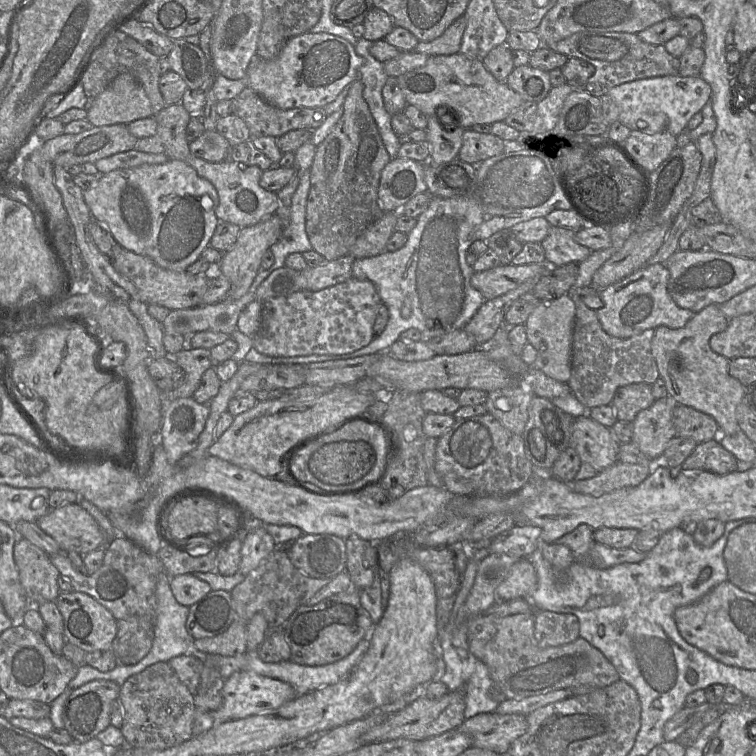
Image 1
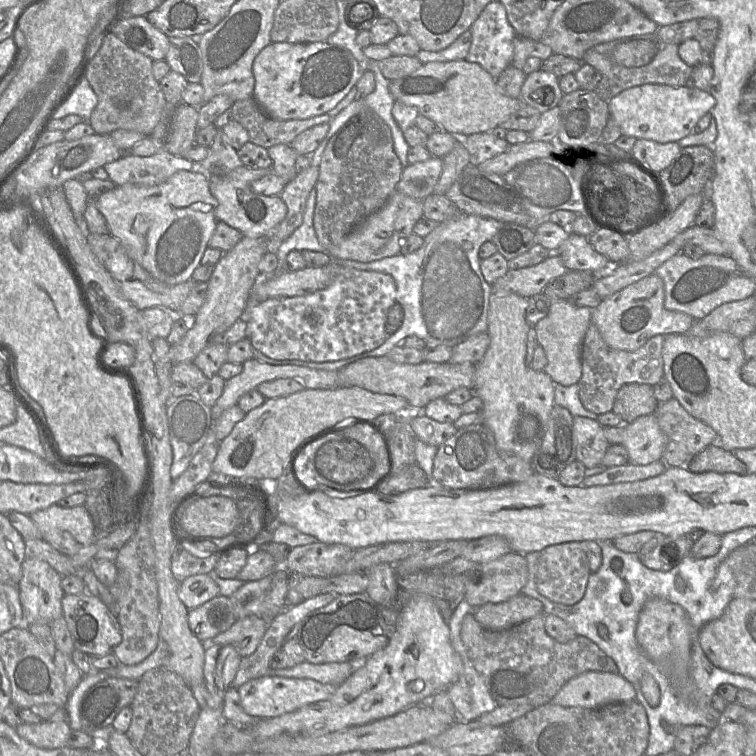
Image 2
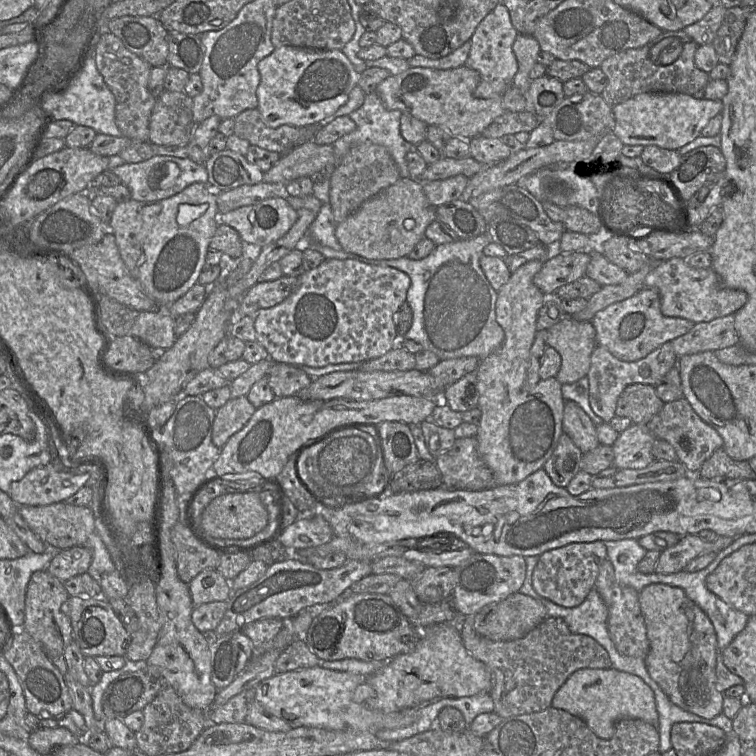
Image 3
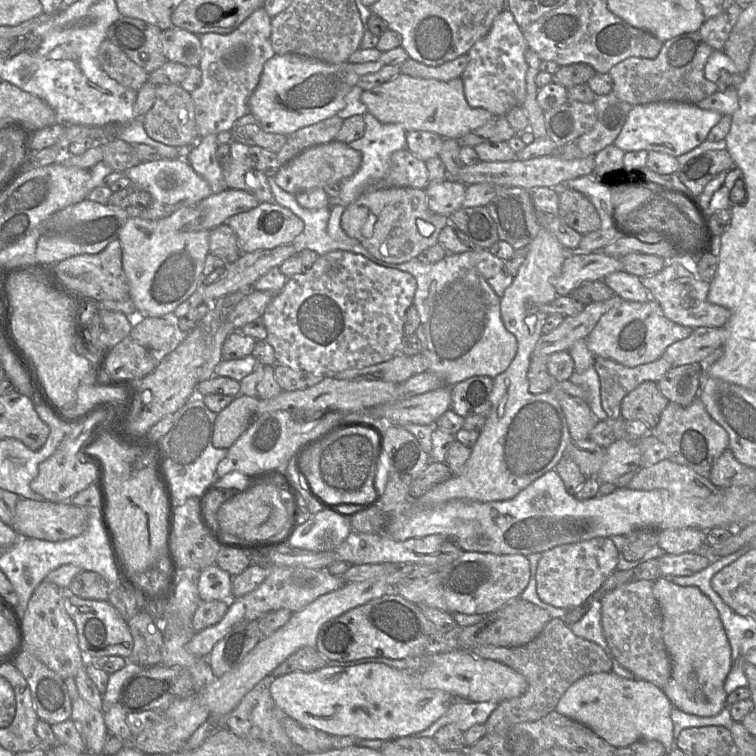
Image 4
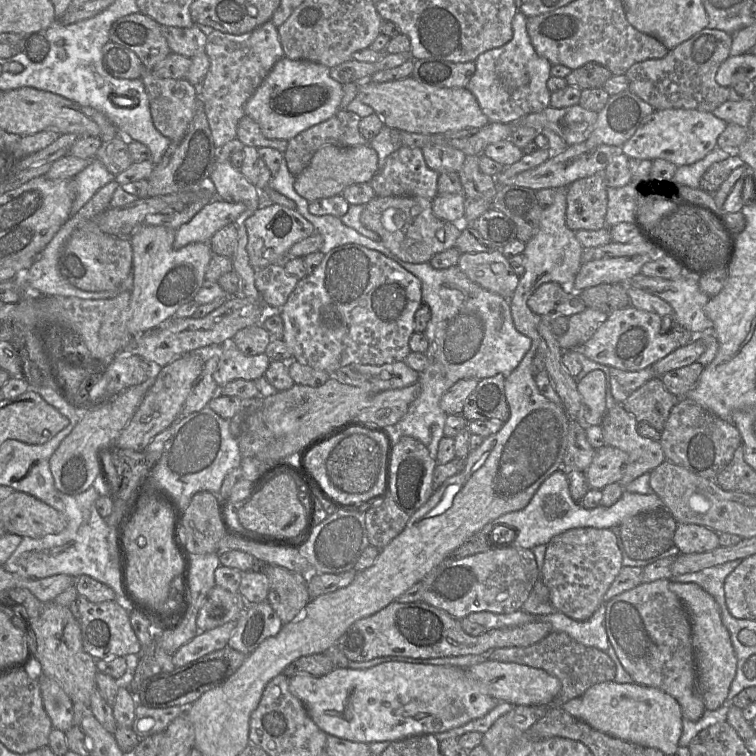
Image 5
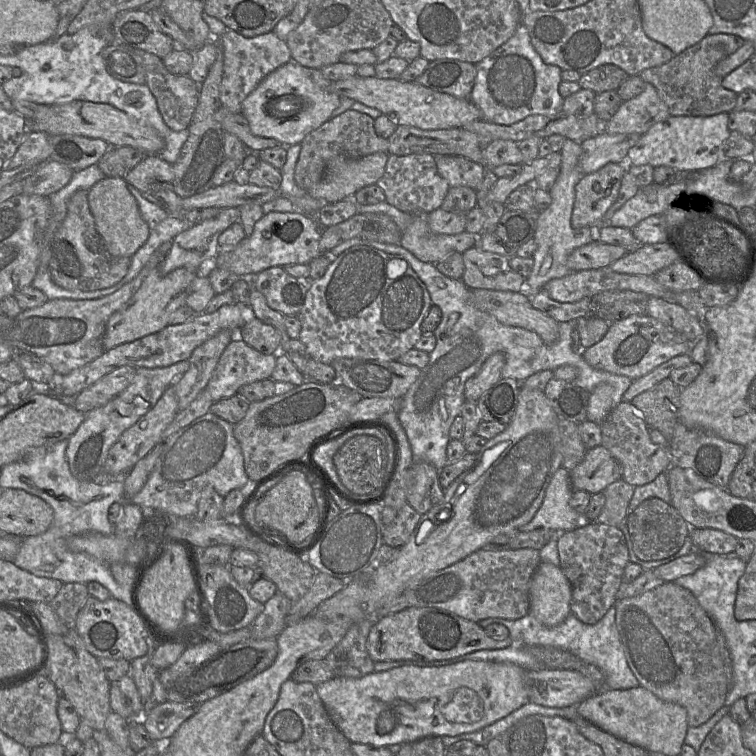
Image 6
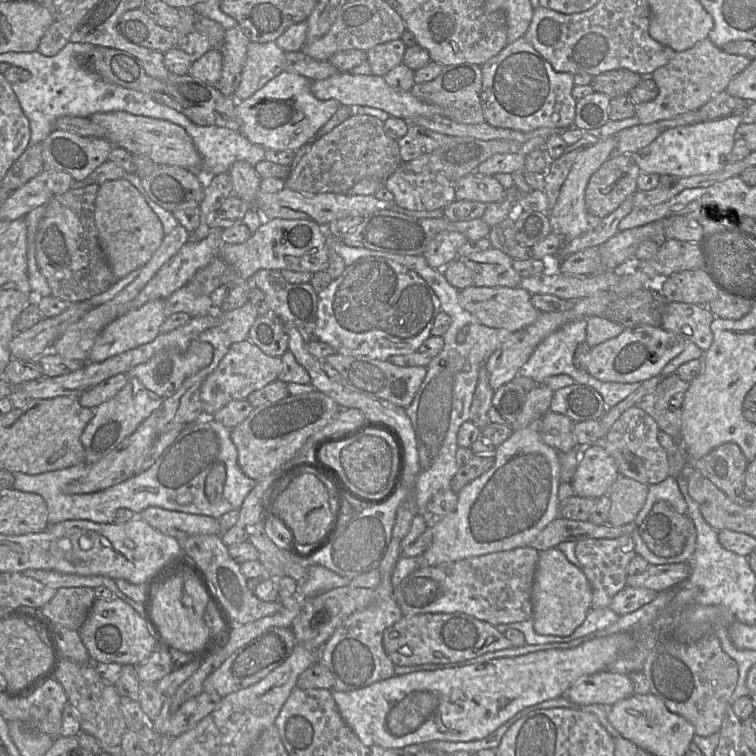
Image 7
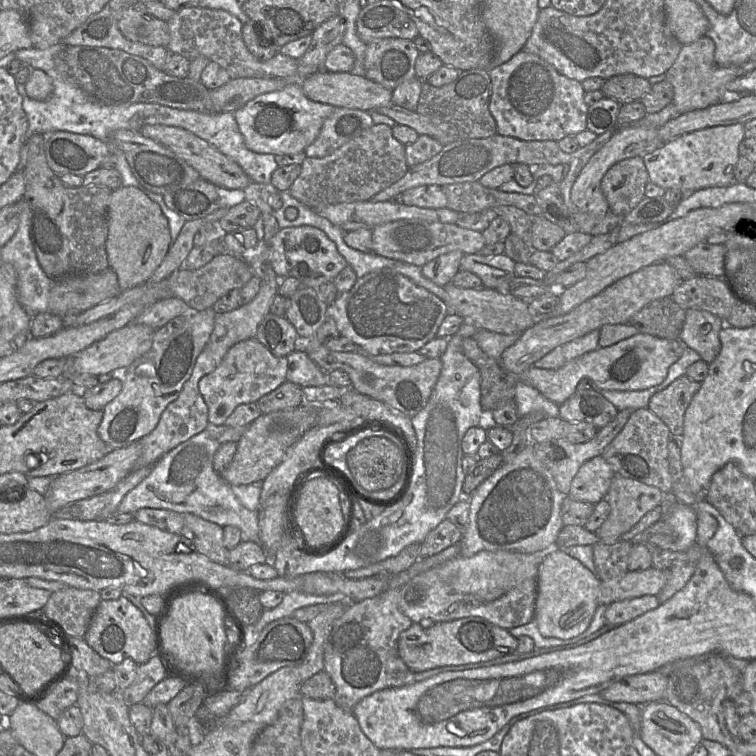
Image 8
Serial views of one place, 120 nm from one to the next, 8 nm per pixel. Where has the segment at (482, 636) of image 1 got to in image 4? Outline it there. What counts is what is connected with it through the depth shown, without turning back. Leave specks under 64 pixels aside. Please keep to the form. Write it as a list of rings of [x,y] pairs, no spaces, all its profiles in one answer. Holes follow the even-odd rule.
[[[551,618],[542,632],[523,646],[478,646],[471,653],[503,663],[522,674],[528,684],[521,696],[498,703],[484,724],[487,734],[505,733],[518,723],[537,721],[556,709],[560,698],[576,680],[589,674],[612,672],[612,661],[606,652],[595,642],[576,636],[558,618]]]

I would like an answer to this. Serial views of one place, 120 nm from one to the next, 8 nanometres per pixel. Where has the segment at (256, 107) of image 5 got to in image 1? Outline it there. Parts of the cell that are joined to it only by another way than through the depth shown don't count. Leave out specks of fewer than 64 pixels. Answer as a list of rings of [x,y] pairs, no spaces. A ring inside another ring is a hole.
[[[307,32],[287,39],[280,53],[271,60],[255,55],[247,70],[248,86],[266,102],[283,110],[324,107],[333,102],[347,85],[359,78],[359,69],[364,62],[365,59],[344,38],[329,33]]]

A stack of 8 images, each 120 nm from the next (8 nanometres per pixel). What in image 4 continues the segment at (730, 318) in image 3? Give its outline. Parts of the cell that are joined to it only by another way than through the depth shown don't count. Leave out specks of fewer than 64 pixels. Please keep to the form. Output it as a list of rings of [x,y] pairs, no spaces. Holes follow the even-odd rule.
[[[698,327],[689,337],[668,346],[662,356],[672,366],[700,363],[714,350],[724,347],[724,342],[723,327]]]

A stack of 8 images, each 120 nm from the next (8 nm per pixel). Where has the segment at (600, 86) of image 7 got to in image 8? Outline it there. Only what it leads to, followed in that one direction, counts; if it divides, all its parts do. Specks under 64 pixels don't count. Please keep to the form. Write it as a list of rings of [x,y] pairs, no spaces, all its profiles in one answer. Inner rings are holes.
[[[621,74],[606,79],[601,91],[606,97],[622,105],[640,101],[651,88],[652,84],[646,78],[634,74]]]

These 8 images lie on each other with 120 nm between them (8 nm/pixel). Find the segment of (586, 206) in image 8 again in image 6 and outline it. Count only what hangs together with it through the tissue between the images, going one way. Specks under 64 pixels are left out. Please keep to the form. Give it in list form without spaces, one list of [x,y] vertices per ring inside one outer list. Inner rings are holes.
[[[566,138],[560,150],[560,154],[562,160],[561,170],[554,186],[549,192],[552,202],[550,206],[540,212],[537,217],[537,226],[533,238],[537,244],[536,251],[532,256],[534,266],[531,274],[526,278],[524,286],[524,293],[529,297],[532,297],[543,289],[548,281],[554,278],[562,278],[569,274],[571,271],[567,266],[567,260],[571,252],[595,240],[595,230],[597,228],[588,226],[575,228],[571,224],[571,215],[575,202],[575,187],[585,175],[580,166],[582,156],[580,142]]]

